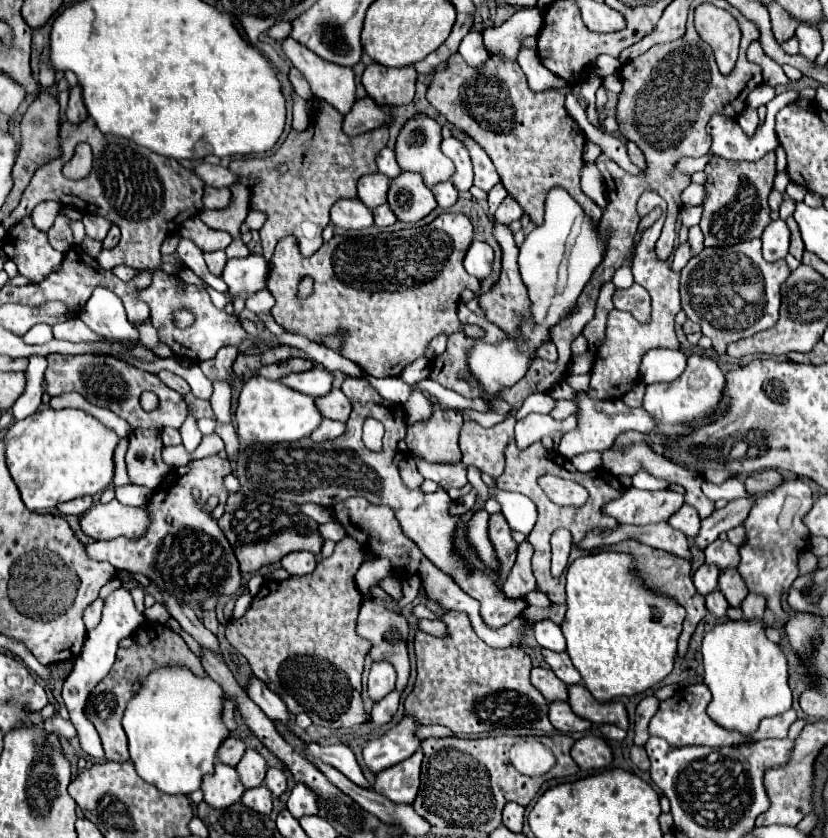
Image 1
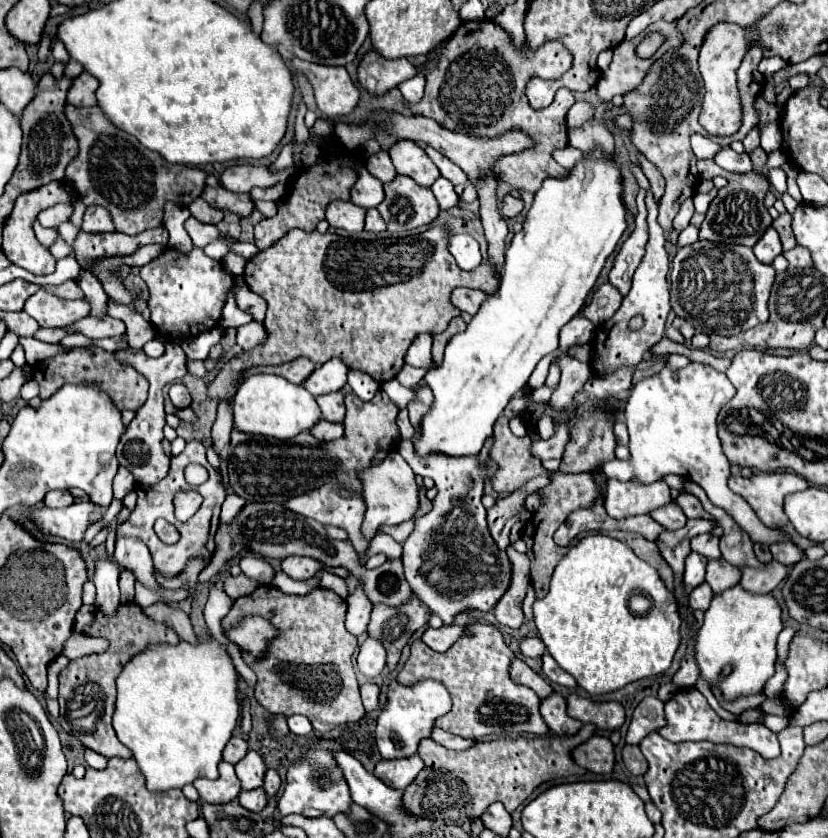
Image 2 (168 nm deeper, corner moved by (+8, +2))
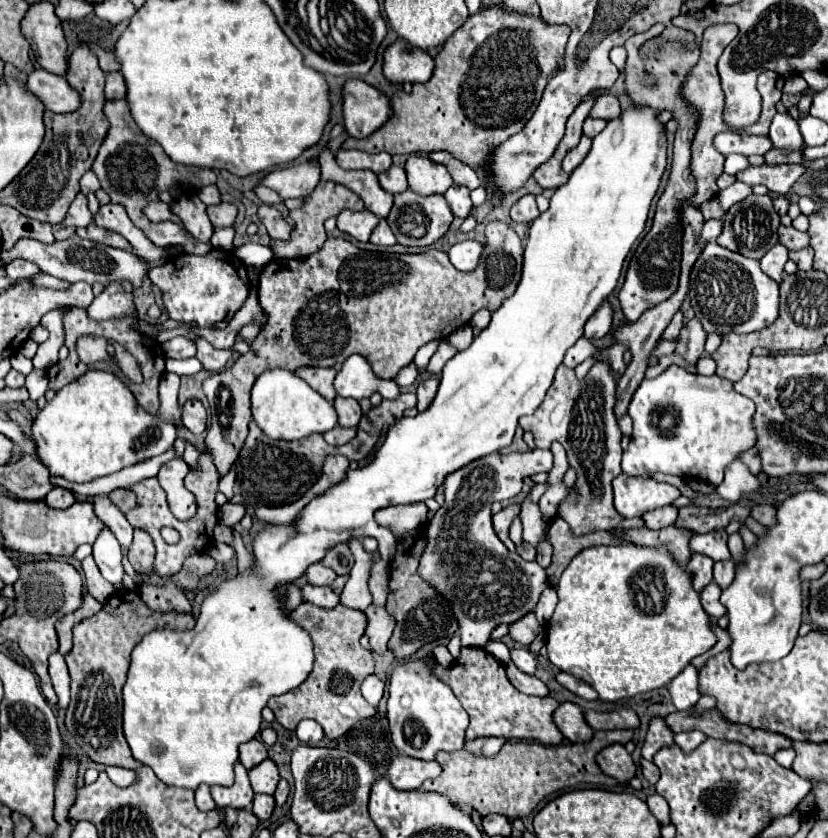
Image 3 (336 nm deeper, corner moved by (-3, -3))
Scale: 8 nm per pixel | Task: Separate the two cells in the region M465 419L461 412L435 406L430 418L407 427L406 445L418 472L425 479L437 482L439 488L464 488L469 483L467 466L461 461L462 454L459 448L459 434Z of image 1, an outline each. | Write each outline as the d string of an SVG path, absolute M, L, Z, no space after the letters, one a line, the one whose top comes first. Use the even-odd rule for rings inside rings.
M433 407L430 418L407 427L405 439L410 456L419 456L428 462L461 461L459 434L465 419L456 410Z
M413 456L413 460L421 476L437 482L439 488L464 488L469 483L467 466L462 461L456 463L428 462L419 456Z

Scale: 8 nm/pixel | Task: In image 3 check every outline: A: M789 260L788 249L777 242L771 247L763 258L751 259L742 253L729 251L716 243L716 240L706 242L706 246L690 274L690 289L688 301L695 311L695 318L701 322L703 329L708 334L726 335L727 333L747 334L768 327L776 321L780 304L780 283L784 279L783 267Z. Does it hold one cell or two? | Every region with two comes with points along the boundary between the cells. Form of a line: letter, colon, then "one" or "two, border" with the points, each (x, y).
A: two, border (759, 260), (760, 268), (779, 284)

